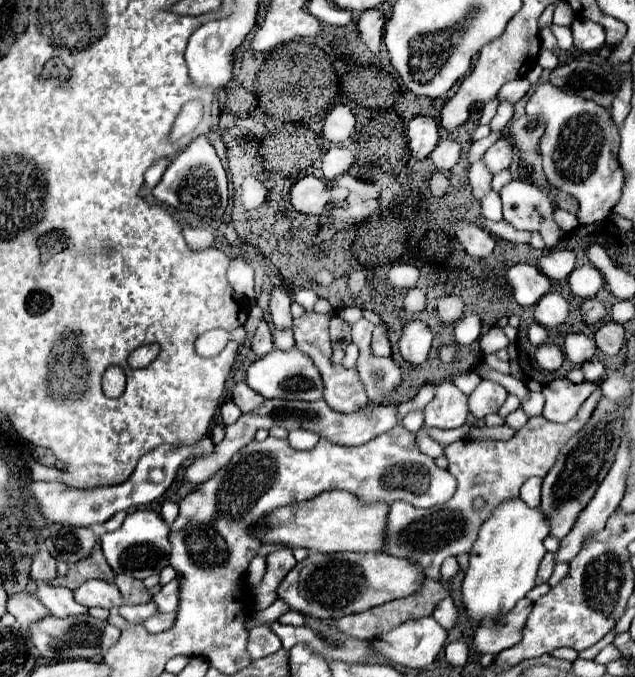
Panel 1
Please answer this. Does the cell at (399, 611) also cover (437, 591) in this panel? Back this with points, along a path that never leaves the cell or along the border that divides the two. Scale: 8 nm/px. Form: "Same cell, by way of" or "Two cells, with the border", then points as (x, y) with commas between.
Same cell, by way of (420, 600)

